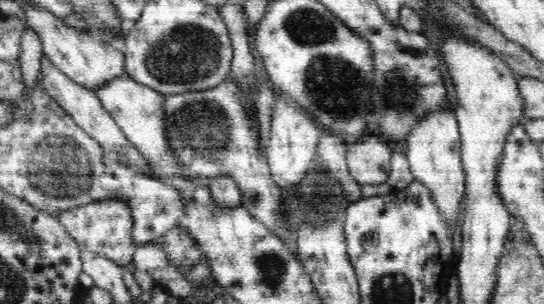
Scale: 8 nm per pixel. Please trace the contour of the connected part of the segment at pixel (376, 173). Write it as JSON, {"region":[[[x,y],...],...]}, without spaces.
{"region":[[[380,135],[348,143],[346,161],[354,181],[362,185],[384,185],[391,169],[392,149]]]}

